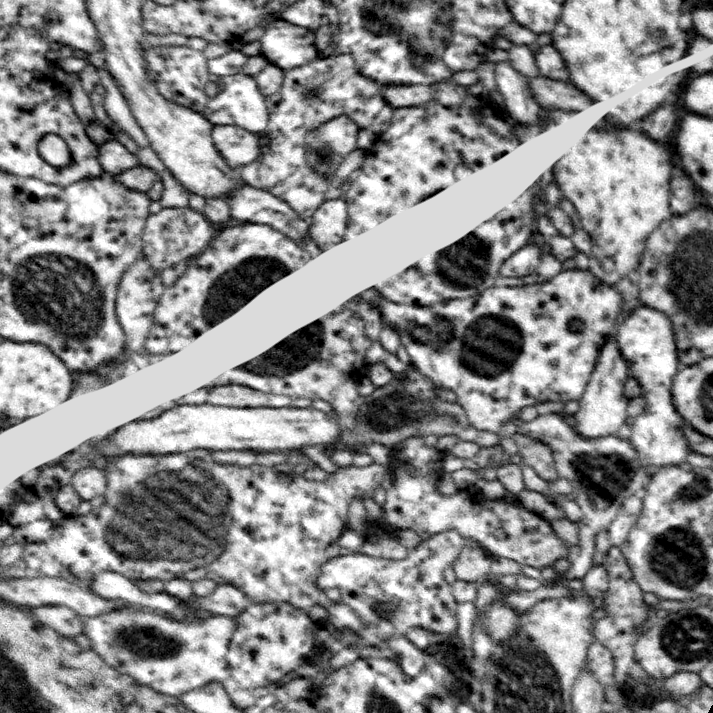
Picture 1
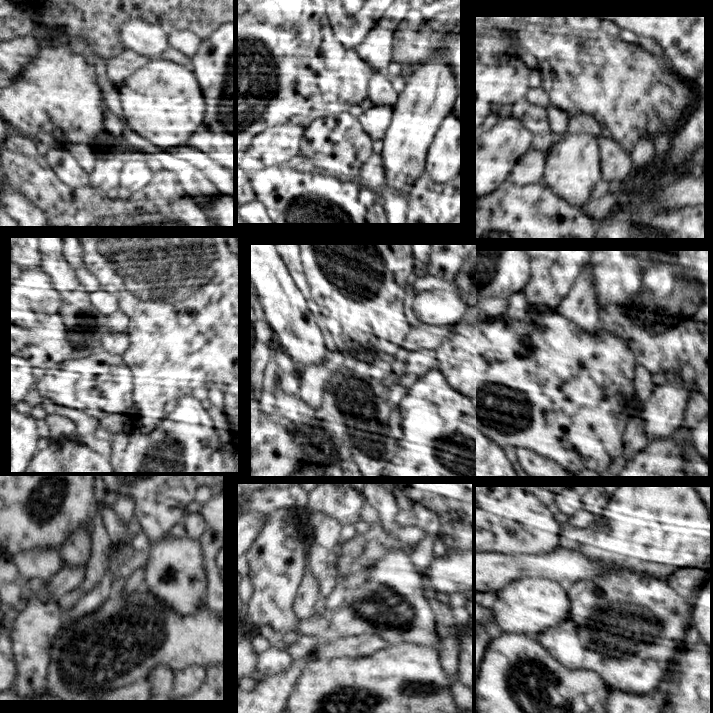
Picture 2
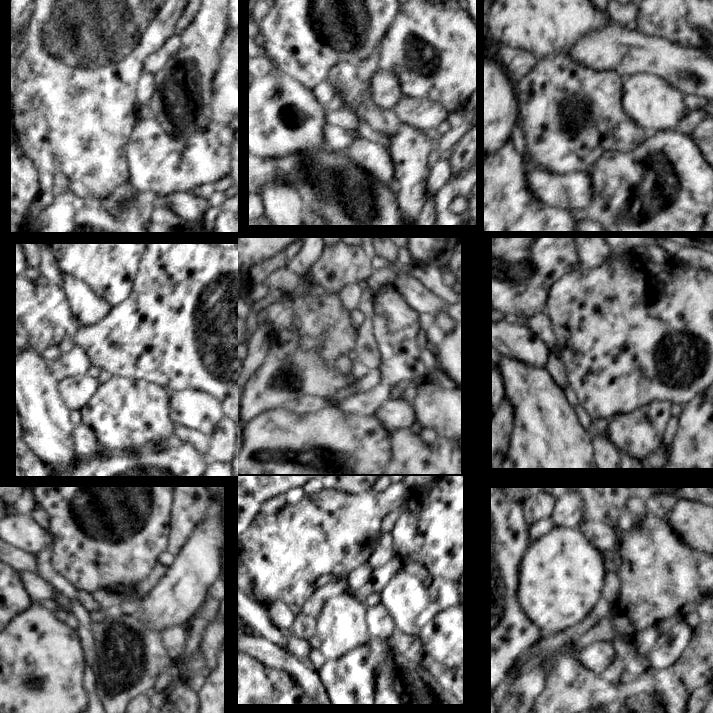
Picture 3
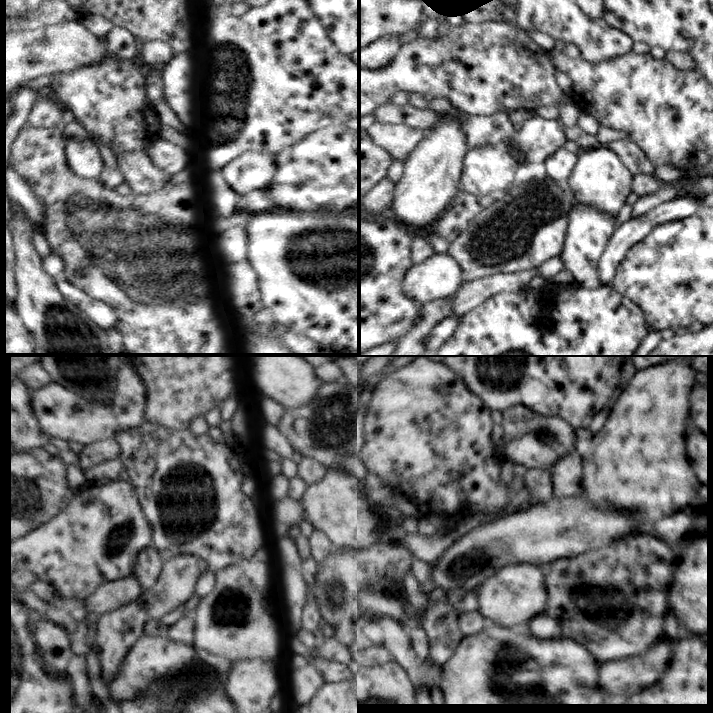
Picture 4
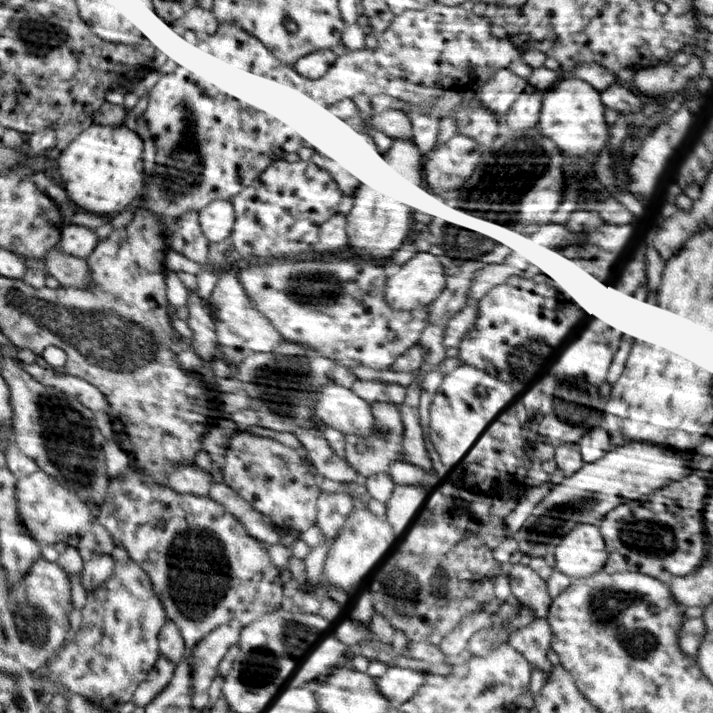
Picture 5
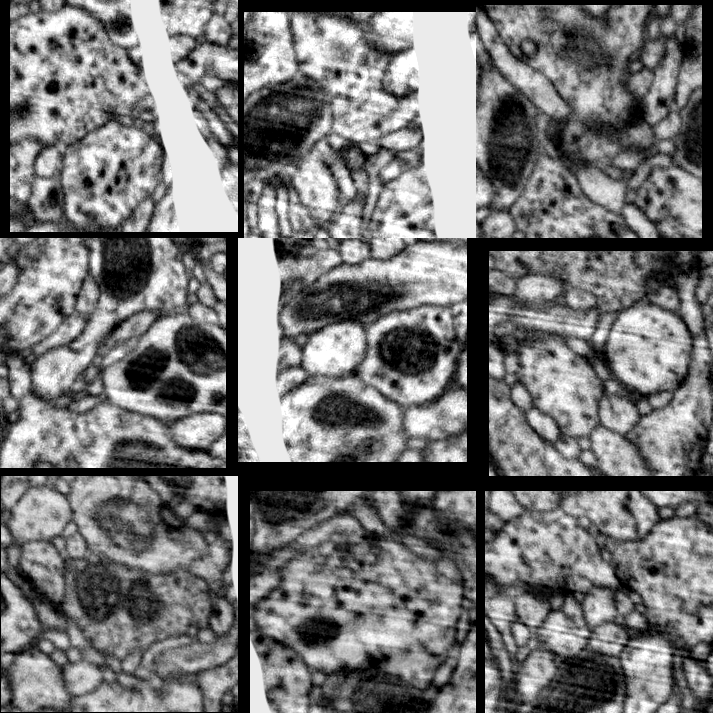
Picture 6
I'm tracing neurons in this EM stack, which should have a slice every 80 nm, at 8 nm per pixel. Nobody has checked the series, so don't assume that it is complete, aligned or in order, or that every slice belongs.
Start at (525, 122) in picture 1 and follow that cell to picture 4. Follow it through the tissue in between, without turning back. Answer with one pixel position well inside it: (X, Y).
(709, 343)

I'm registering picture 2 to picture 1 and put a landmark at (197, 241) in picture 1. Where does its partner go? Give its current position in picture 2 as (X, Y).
(344, 162)

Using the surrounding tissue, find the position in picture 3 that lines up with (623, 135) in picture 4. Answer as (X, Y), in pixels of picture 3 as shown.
(322, 583)

